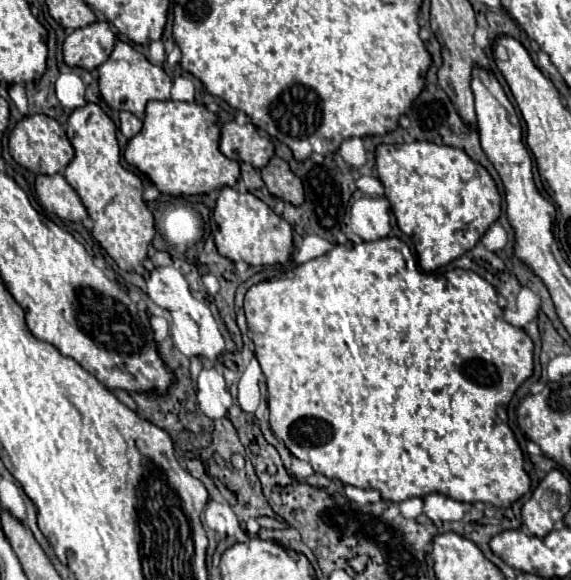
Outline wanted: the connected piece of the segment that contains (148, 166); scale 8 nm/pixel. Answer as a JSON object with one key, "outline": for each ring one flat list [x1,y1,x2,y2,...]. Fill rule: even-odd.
{"outline":[[149,101,143,129,129,139,123,155,125,161,147,175,161,193,203,195,225,185,233,187,239,179,239,163,219,151,219,135,217,115,199,103]]}

